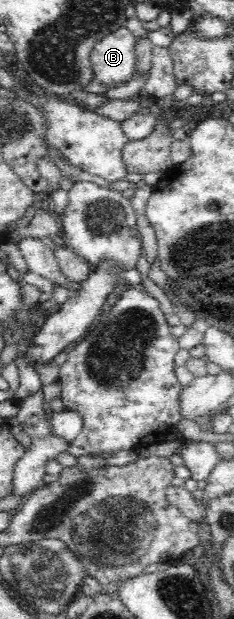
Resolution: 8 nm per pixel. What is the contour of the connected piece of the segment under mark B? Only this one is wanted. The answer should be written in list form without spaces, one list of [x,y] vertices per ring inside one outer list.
[[[126,26],[116,28],[94,44],[89,59],[99,84],[116,86],[129,82],[137,62],[136,38]]]

